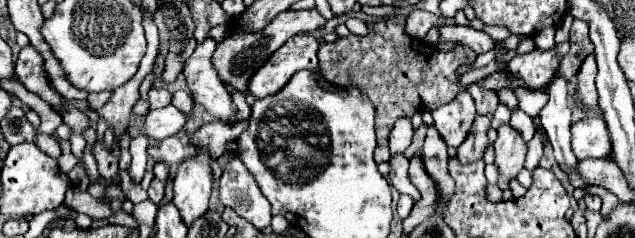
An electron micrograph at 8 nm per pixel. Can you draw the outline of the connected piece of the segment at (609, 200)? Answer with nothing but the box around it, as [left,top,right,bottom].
[584,185,619,219]

